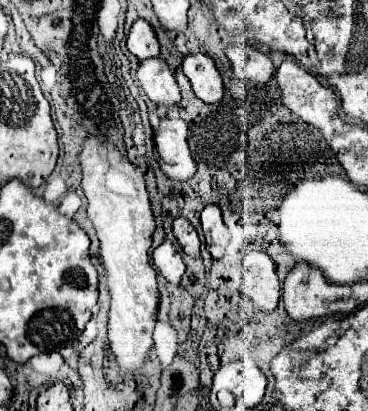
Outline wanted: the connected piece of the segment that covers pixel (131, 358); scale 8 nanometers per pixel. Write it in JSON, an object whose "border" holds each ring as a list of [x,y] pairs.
{"border":[[[87,138],[81,146],[79,154],[81,164],[81,188],[89,200],[87,216],[93,222],[97,238],[101,242],[99,256],[105,266],[107,274],[107,290],[111,296],[111,310],[109,310],[109,342],[111,350],[119,362],[119,368],[125,372],[135,372],[143,366],[147,352],[153,346],[153,326],[157,320],[157,306],[159,306],[159,290],[157,290],[157,270],[149,262],[149,248],[153,244],[155,232],[155,218],[149,202],[149,194],[145,188],[145,176],[139,172],[135,164],[131,164],[121,150],[109,142],[107,138]]]}

